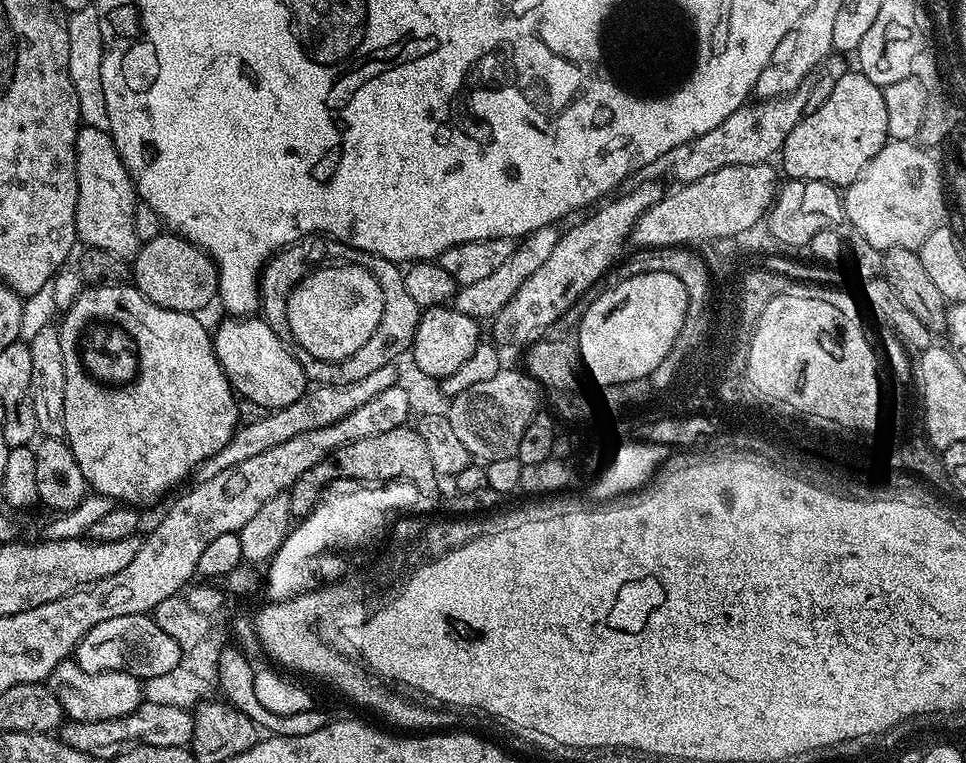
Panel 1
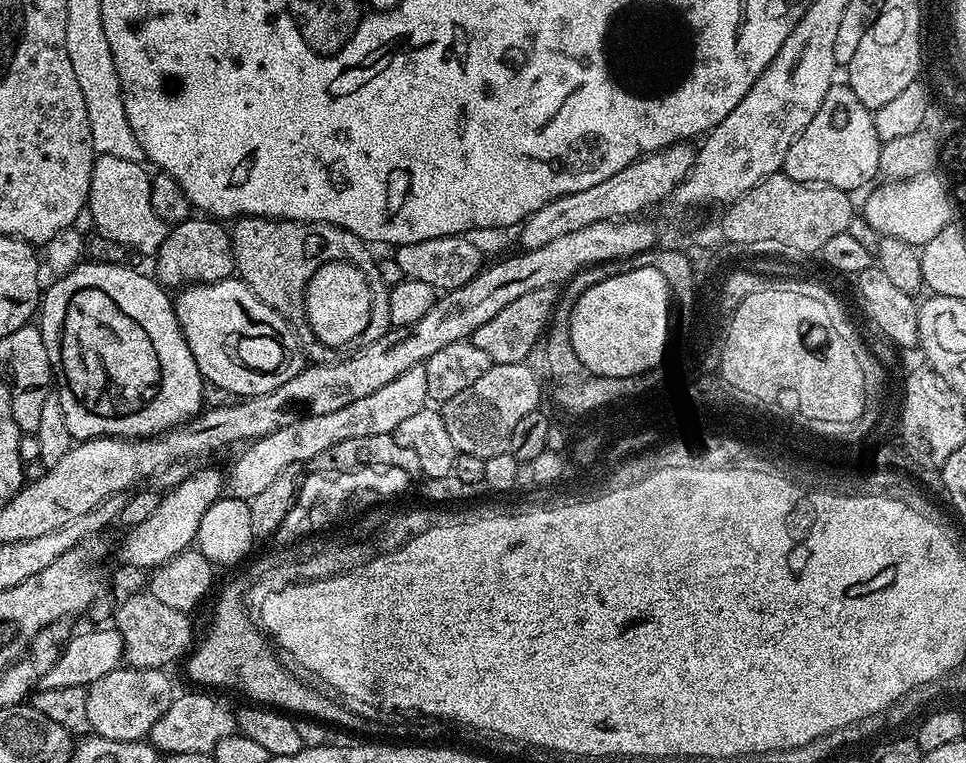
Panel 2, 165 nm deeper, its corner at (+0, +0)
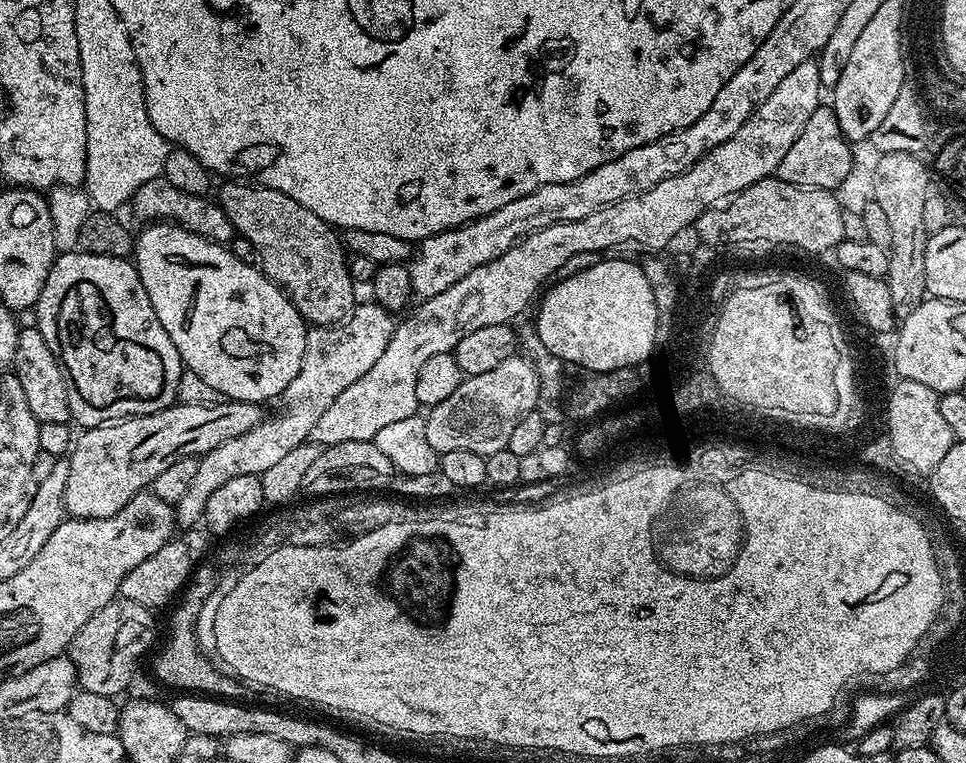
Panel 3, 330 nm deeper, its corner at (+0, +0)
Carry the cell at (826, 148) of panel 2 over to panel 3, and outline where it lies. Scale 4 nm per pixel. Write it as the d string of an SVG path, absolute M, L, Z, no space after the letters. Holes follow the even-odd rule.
M821 106L814 110L814 114L810 114L806 130L798 134L794 146L790 146L786 158L782 158L782 162L776 167L775 175L782 182L790 182L794 186L835 190L852 172L852 147L842 134L838 118L833 114L831 107Z

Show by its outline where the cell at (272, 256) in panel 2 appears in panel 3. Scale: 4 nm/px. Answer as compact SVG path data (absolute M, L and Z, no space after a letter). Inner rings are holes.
M255 182L221 184L224 185L220 188L218 203L226 218L230 218L235 235L244 236L246 242L250 242L260 271L284 291L305 321L312 326L331 326L347 320L358 303L358 288L352 279L350 260L346 255L341 233L318 218L314 210L306 210L306 206L294 202L294 198L278 190L263 188Z

